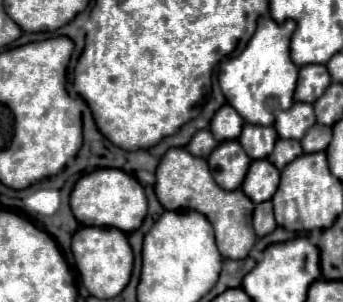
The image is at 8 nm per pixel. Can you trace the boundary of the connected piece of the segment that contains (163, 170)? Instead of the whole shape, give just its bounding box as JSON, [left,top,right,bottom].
[155,148,257,260]

